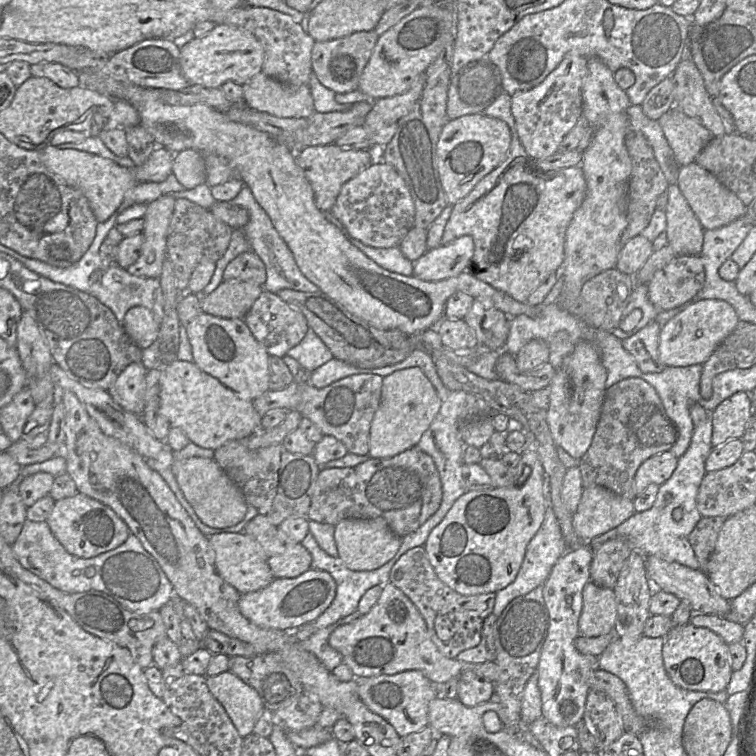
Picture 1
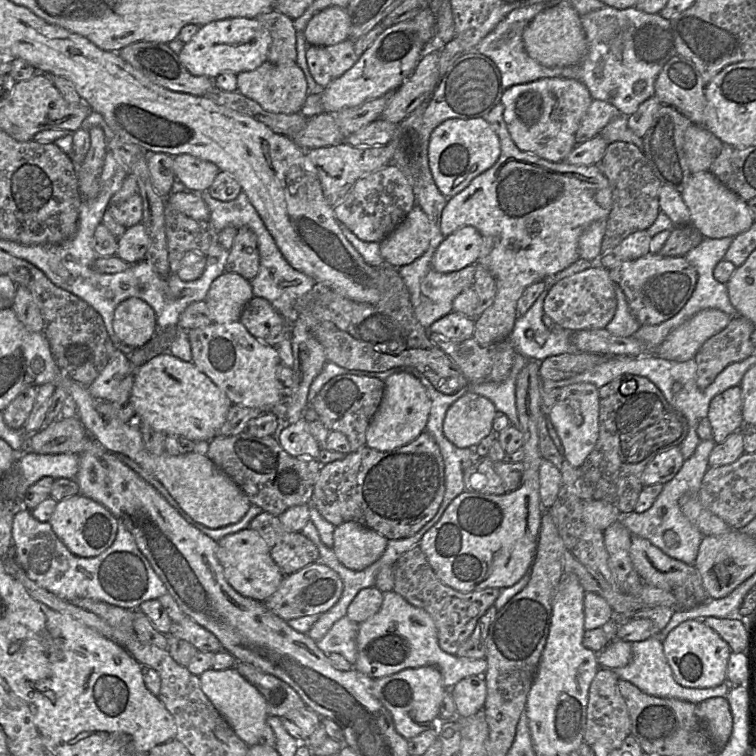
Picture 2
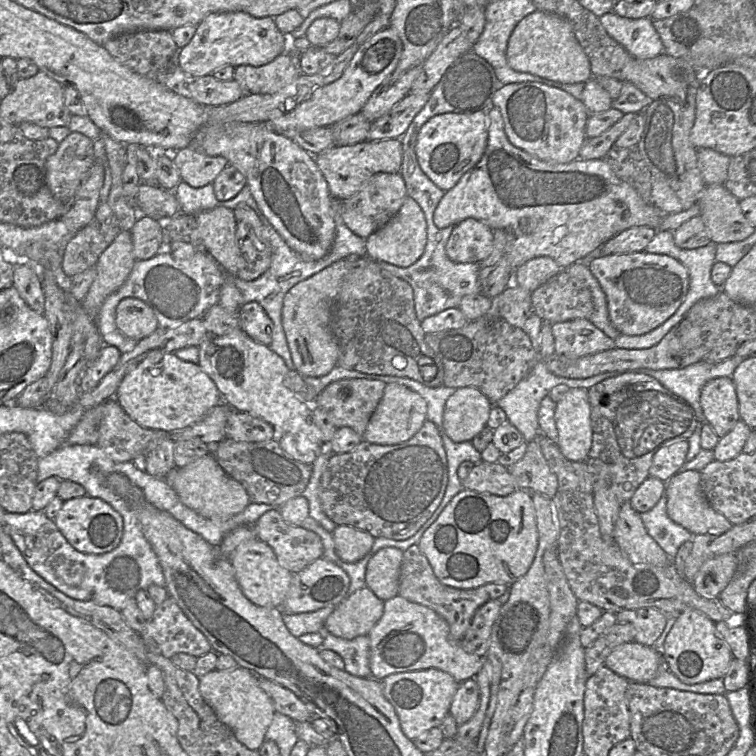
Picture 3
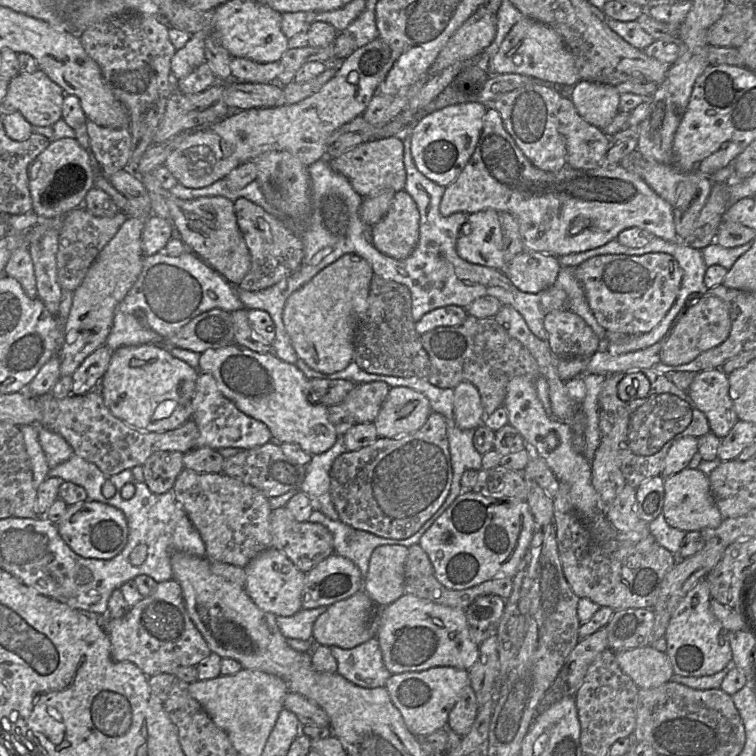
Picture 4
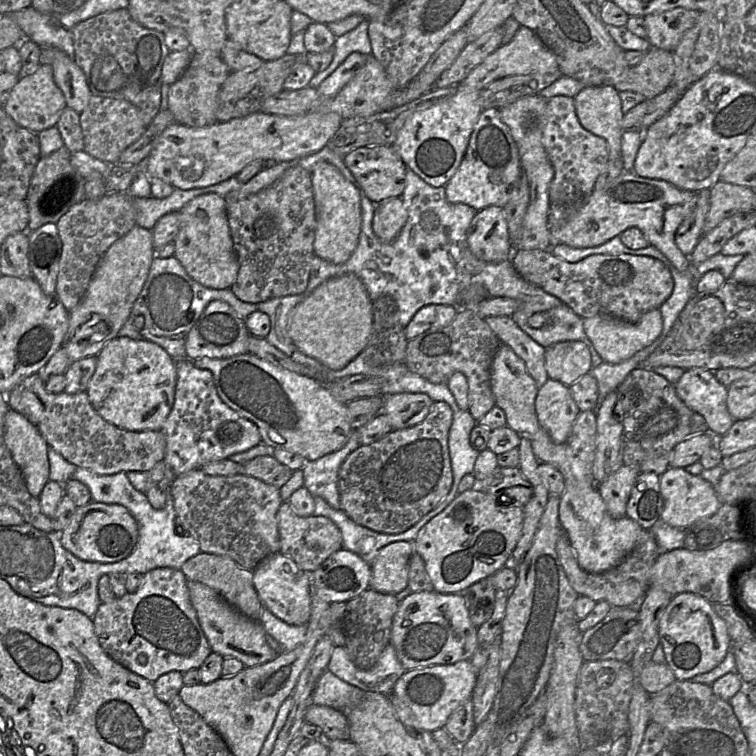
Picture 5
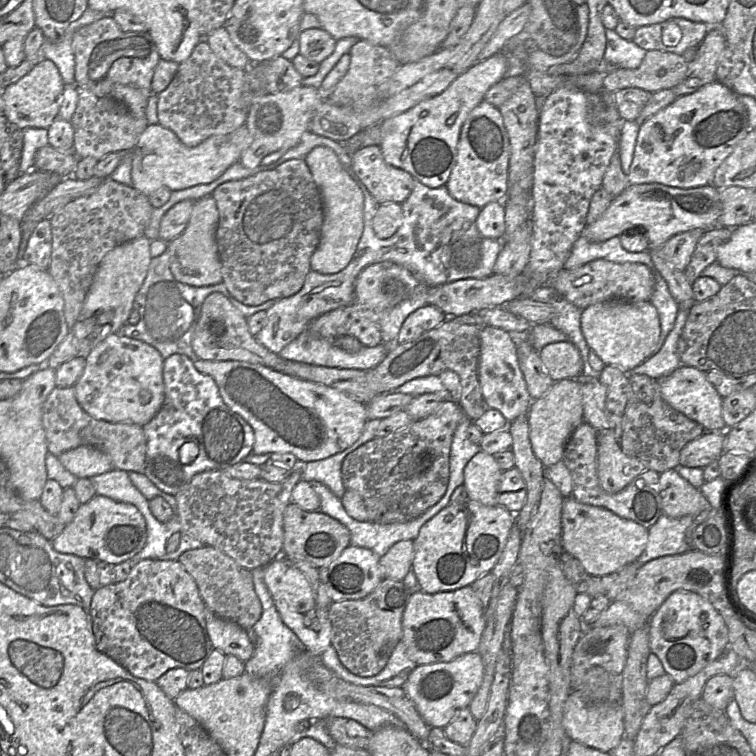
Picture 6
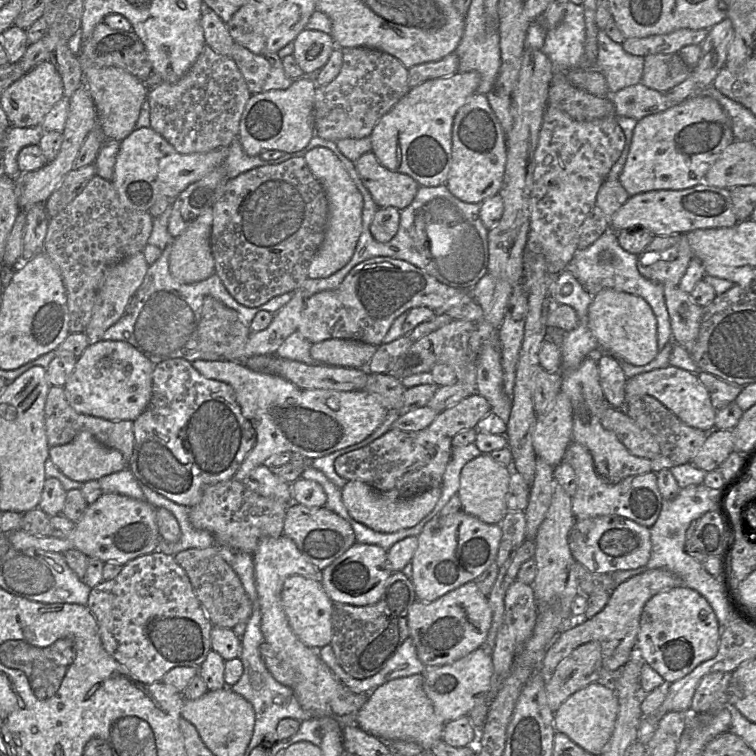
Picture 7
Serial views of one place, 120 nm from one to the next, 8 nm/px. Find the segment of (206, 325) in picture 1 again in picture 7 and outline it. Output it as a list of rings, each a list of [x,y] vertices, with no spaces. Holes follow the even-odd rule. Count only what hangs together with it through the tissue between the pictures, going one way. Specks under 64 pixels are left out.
[[[195,360],[191,364],[204,377],[233,388],[243,416],[255,429],[255,444],[233,477],[240,482],[253,469],[269,464],[271,457],[281,452],[296,452],[316,459],[361,442],[380,426],[388,411],[365,389],[303,389],[279,375],[253,371],[237,361]]]

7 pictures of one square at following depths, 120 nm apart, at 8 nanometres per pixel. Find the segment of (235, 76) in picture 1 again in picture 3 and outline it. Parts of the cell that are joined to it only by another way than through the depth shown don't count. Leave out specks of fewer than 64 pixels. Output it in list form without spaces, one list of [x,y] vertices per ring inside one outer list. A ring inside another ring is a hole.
[[[216,12],[207,15],[198,25],[191,41],[178,55],[178,64],[184,72],[194,77],[211,75],[215,70],[223,66],[249,65],[260,67],[273,61],[277,56],[288,53],[292,56],[295,49],[292,46],[290,35],[282,34],[272,17],[256,18],[245,12]]]

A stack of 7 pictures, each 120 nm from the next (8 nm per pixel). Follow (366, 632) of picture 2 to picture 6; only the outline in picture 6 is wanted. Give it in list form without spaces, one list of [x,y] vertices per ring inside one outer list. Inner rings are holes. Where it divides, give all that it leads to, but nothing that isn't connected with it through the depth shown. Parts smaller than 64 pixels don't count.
[[[471,586],[435,594],[415,590],[403,612],[402,642],[408,658],[417,666],[449,663],[463,654],[477,651],[485,627],[485,607]]]

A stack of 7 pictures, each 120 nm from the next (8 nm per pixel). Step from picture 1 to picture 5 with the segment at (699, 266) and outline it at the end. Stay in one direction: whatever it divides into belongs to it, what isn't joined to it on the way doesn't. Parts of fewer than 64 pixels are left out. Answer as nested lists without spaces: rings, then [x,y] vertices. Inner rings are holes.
[[[542,249],[514,250],[511,263],[528,283],[559,299],[581,318],[603,315],[627,322],[636,322],[648,311],[659,307],[671,296],[674,281],[670,270],[662,262],[646,256],[590,255],[579,262],[569,263]]]

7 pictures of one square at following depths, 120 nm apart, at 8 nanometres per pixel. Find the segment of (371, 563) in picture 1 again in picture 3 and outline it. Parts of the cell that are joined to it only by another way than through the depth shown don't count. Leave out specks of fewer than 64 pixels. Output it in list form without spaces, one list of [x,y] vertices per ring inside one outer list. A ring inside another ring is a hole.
[[[340,525],[332,532],[335,551],[339,558],[347,563],[355,563],[367,555],[374,543],[375,537],[366,531]]]

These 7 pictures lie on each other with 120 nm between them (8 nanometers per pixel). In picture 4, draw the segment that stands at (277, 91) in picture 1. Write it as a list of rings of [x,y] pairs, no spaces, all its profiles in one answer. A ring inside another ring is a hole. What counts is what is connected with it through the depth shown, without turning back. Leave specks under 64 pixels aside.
[[[233,57],[230,62],[232,78],[242,83],[275,83],[283,66],[279,61],[259,63],[246,58]]]

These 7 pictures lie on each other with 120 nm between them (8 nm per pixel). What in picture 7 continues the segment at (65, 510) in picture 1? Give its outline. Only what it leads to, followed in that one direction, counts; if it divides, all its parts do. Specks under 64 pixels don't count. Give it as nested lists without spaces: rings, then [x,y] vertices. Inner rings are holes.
[[[103,493],[94,503],[87,506],[82,517],[75,523],[74,531],[65,539],[32,535],[21,529],[9,533],[8,539],[16,550],[37,548],[44,551],[63,553],[66,550],[76,549],[87,557],[98,558],[104,563],[116,562],[124,565],[138,556],[155,551],[160,540],[160,534],[156,520],[156,508],[146,500],[137,500],[115,493]]]

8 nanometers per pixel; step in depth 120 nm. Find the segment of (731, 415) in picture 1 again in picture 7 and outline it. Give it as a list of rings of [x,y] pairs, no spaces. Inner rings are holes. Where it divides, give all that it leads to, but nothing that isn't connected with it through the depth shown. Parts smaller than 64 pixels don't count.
[[[668,366],[642,373],[630,378],[626,382],[625,402],[634,402],[639,397],[649,395],[661,402],[686,425],[710,432],[715,429],[717,410],[713,407],[709,392],[699,380],[697,373]]]

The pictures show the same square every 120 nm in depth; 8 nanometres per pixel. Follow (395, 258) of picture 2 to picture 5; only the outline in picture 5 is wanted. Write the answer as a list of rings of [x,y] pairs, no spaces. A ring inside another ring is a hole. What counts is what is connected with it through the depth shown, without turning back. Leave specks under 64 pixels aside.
[[[401,197],[390,198],[375,207],[372,230],[379,240],[394,241],[407,221],[407,210]]]

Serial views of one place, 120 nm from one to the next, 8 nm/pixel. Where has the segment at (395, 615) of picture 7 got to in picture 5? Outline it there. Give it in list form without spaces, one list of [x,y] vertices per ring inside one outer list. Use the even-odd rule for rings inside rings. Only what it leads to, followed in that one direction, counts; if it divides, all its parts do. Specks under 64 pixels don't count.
[[[369,588],[346,603],[343,618],[346,637],[344,647],[351,661],[359,669],[373,668],[384,649],[390,644],[392,621],[398,605],[399,600],[396,595],[380,593]]]

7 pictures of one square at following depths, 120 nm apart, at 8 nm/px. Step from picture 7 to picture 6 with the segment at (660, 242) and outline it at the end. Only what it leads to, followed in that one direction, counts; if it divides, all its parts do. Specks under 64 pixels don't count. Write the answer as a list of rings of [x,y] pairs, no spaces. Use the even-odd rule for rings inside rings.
[[[695,229],[677,234],[654,251],[657,251],[657,255],[675,269],[685,271],[695,247],[704,233],[703,230]]]

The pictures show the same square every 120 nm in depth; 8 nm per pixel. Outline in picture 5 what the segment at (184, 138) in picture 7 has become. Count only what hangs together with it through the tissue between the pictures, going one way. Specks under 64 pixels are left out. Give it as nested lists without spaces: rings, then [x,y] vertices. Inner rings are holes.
[[[193,52],[186,70],[169,87],[167,109],[173,114],[175,123],[188,127],[205,127],[217,122],[219,91],[231,72],[221,55],[213,52]]]

